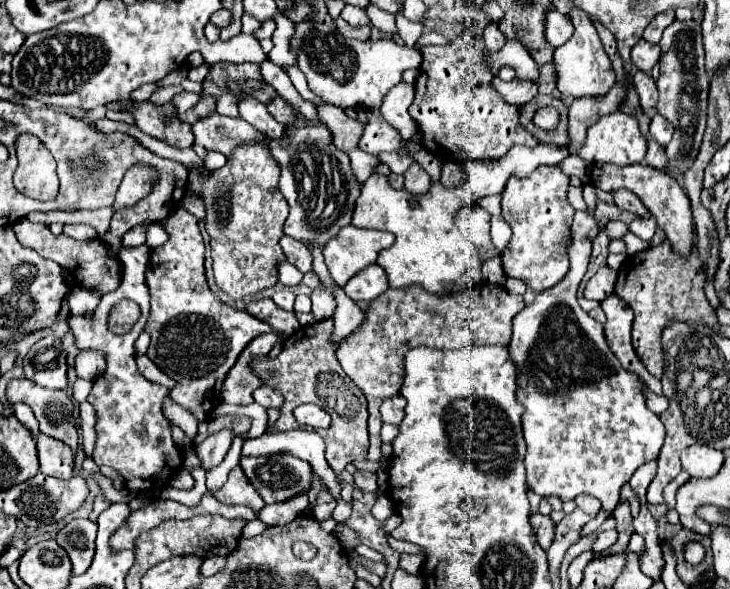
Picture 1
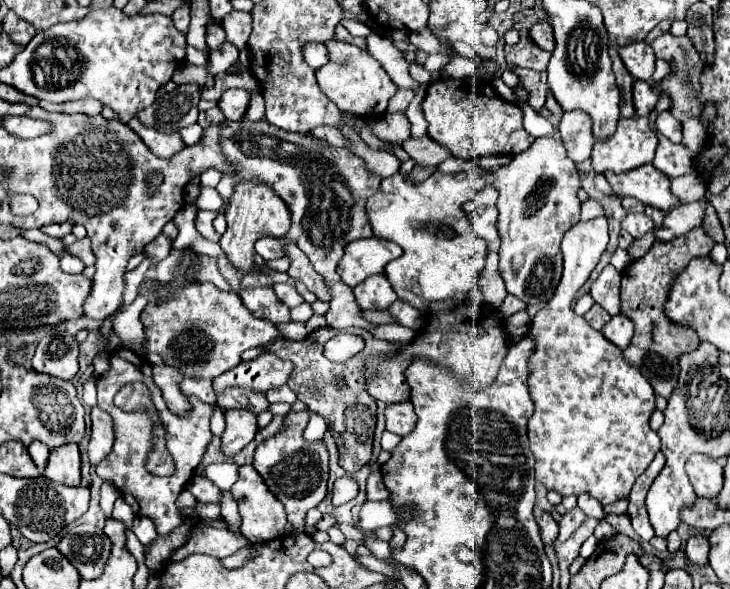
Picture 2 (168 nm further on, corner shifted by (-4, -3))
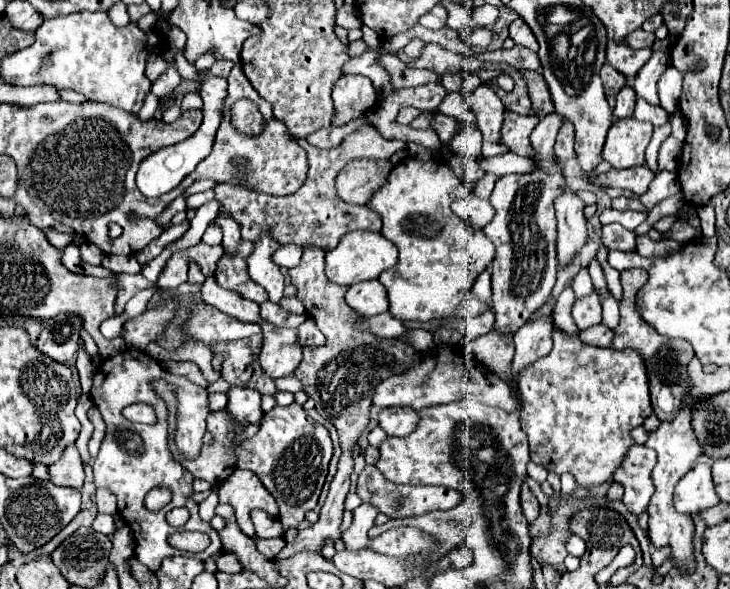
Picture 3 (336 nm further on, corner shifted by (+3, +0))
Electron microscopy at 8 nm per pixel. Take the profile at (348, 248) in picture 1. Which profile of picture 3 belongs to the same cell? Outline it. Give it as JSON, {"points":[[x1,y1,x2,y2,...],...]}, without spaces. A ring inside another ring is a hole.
{"points":[[357,230,357,232,349,232,341,238,339,246,331,252,327,252,325,256,325,274,331,282,341,284,341,286,351,286,355,282,361,280,369,280,369,278,377,278,383,270,393,268,397,264,397,246,393,242,389,242,387,238,383,238,379,232,365,232,365,230]]}

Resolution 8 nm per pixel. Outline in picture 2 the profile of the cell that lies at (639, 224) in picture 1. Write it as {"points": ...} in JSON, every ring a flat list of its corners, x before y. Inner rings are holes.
{"points":[[628,213,622,221,620,221,620,227,624,231,628,231,634,239,642,237,646,231,654,229,654,223,648,221,648,217,644,213]]}

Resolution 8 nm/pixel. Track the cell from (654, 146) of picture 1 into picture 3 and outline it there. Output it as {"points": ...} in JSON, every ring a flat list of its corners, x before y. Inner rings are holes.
{"points":[[669,136,669,140,665,140,665,144,661,144,659,150,659,158,657,158,659,170,677,172,677,160,681,160,681,142]]}

